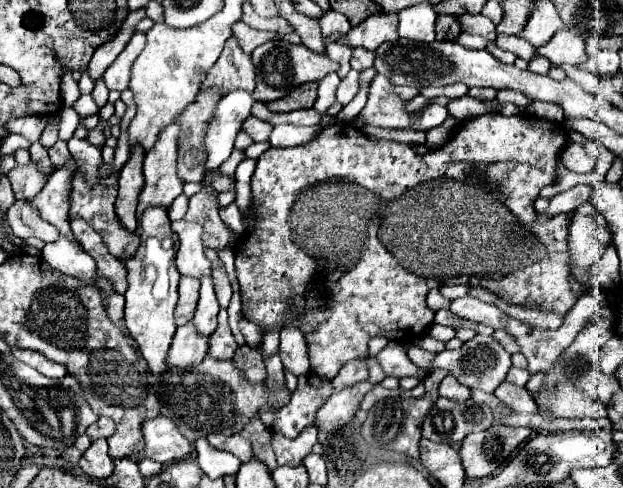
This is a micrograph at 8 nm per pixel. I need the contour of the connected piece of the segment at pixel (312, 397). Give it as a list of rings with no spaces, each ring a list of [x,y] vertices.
[[[315,372],[299,376],[291,400],[277,412],[261,412],[259,418],[271,432],[281,432],[287,438],[297,438],[307,426],[315,424],[315,414],[331,396],[333,388],[327,378]]]

